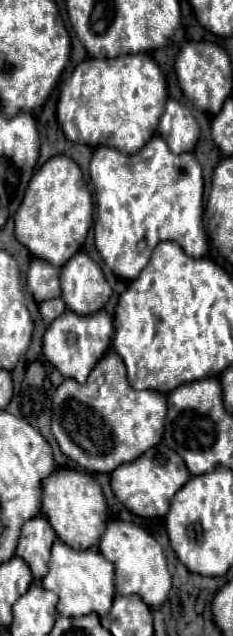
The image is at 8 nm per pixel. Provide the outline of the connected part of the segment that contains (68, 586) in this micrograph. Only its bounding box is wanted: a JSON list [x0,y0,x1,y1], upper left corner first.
[42,541,116,617]

